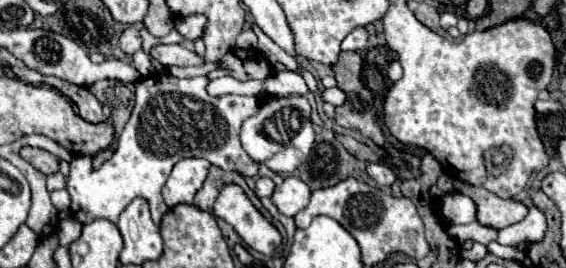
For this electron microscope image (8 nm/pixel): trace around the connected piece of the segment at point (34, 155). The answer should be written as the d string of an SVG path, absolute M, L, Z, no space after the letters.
M23 147L21 149L21 157L25 161L29 161L35 169L39 169L43 175L51 175L59 171L59 159L43 149L35 149L35 147Z

